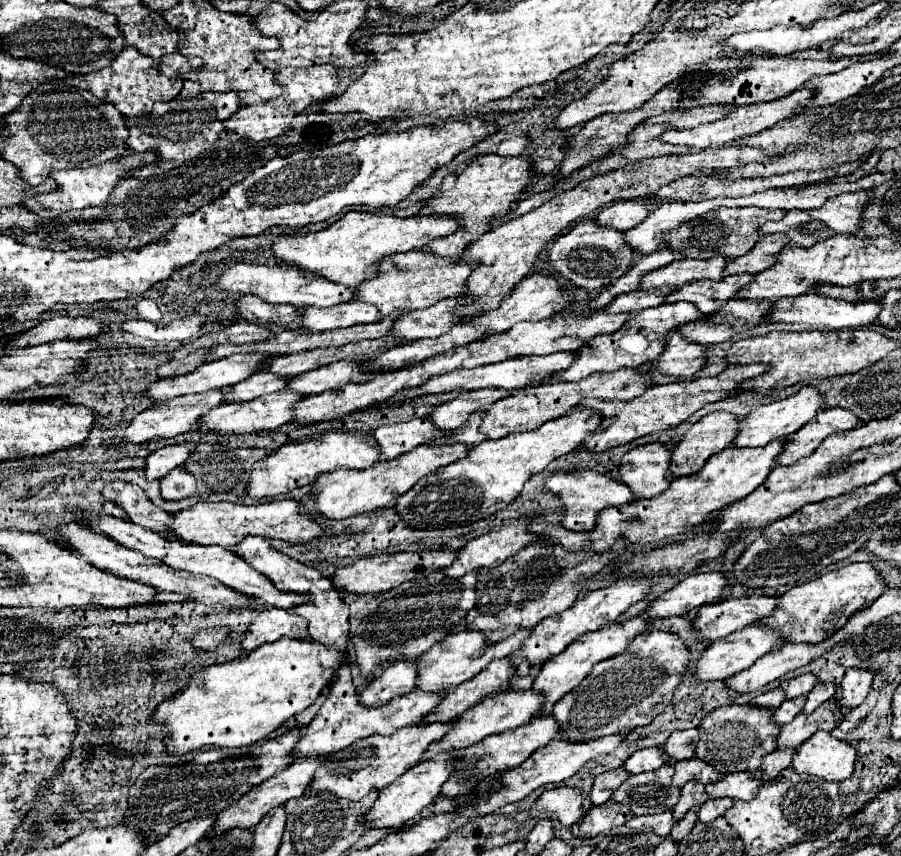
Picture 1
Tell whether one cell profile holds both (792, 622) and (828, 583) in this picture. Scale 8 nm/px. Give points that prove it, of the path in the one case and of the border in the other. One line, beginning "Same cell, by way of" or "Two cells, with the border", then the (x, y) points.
Same cell, by way of (806, 609), (826, 593)

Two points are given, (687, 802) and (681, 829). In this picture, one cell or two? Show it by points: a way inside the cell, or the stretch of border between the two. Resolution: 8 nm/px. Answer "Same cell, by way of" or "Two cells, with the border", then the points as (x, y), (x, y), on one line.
Two cells, with the border (677, 822), (680, 819), (683, 819), (690, 812), (690, 809), (699, 808)

